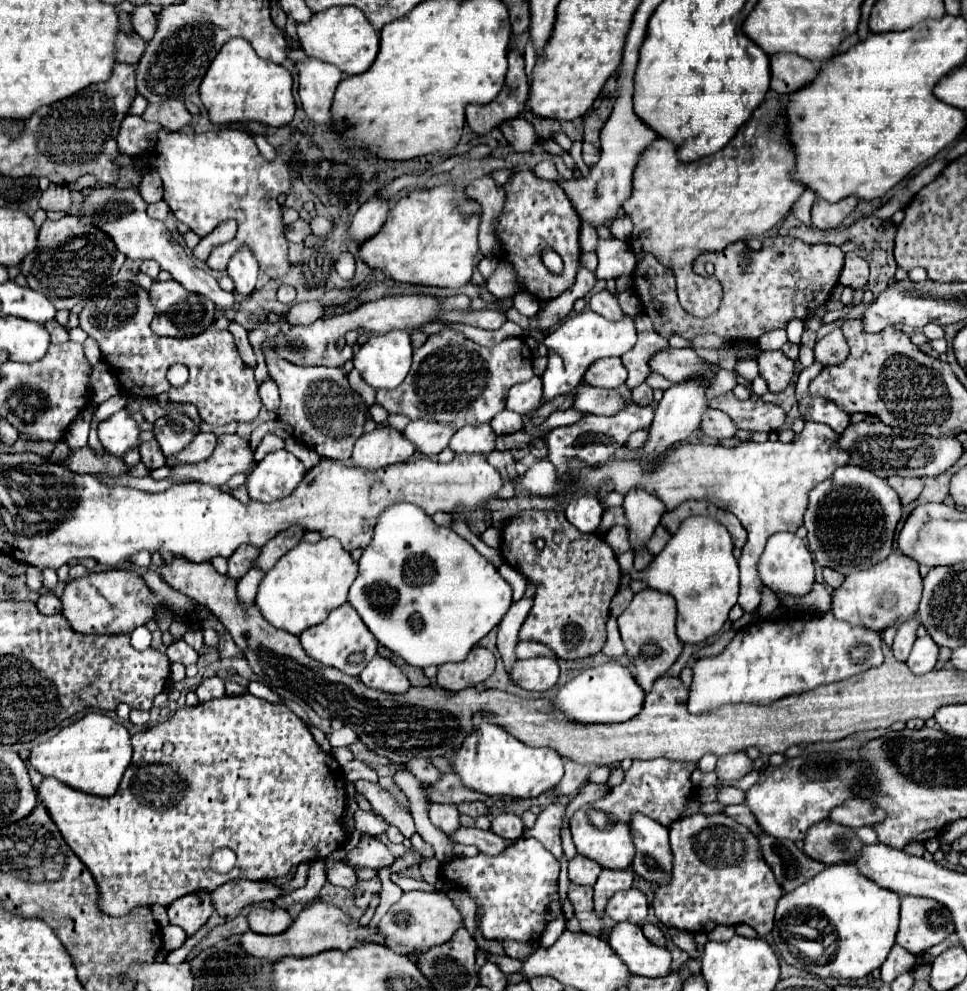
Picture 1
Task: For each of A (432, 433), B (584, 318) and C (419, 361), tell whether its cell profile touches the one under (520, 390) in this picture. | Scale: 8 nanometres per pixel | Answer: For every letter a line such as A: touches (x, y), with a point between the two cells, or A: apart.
A: apart
B: touches (541, 393)
C: touches (512, 386)

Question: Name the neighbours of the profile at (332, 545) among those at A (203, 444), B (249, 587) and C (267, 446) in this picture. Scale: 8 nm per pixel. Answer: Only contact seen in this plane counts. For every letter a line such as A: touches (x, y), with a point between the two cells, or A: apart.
A: apart
B: touches (257, 589)
C: apart

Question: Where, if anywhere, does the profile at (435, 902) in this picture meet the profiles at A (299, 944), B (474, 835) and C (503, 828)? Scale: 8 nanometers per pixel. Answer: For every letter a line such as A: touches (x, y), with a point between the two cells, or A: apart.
A: touches (381, 935)
B: apart
C: apart

